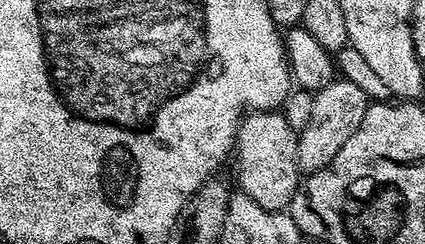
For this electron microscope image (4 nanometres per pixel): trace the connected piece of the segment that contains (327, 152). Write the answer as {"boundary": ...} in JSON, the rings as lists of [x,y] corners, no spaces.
{"boundary":[[[343,78],[333,80],[330,86],[313,95],[310,122],[306,122],[306,126],[298,133],[296,142],[296,164],[301,173],[317,172],[332,161],[334,154],[338,154],[338,150],[346,146],[350,134],[358,130],[369,103],[368,95],[361,88]]]}

